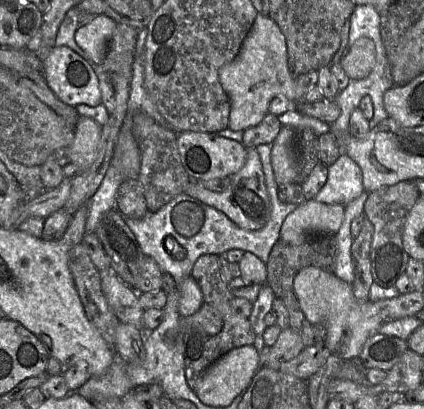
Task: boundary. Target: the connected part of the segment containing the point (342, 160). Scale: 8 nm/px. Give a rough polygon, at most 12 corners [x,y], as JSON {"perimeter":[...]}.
{"perimeter":[[342,153],[314,199],[347,205],[364,191],[361,168]]}

